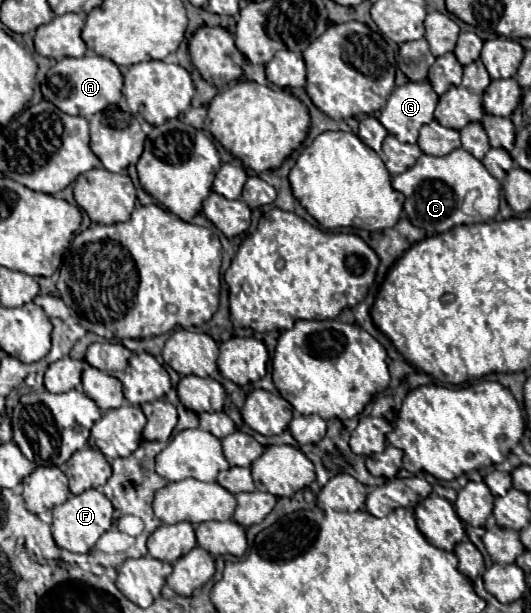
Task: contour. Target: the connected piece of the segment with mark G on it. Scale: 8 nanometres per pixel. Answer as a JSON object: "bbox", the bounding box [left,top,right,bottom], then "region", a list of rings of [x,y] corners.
{"bbox":[380,82,438,144],"region":[[[406,82],[394,88],[380,114],[382,126],[400,142],[416,144],[418,130],[434,120],[438,94],[430,82]]]}

